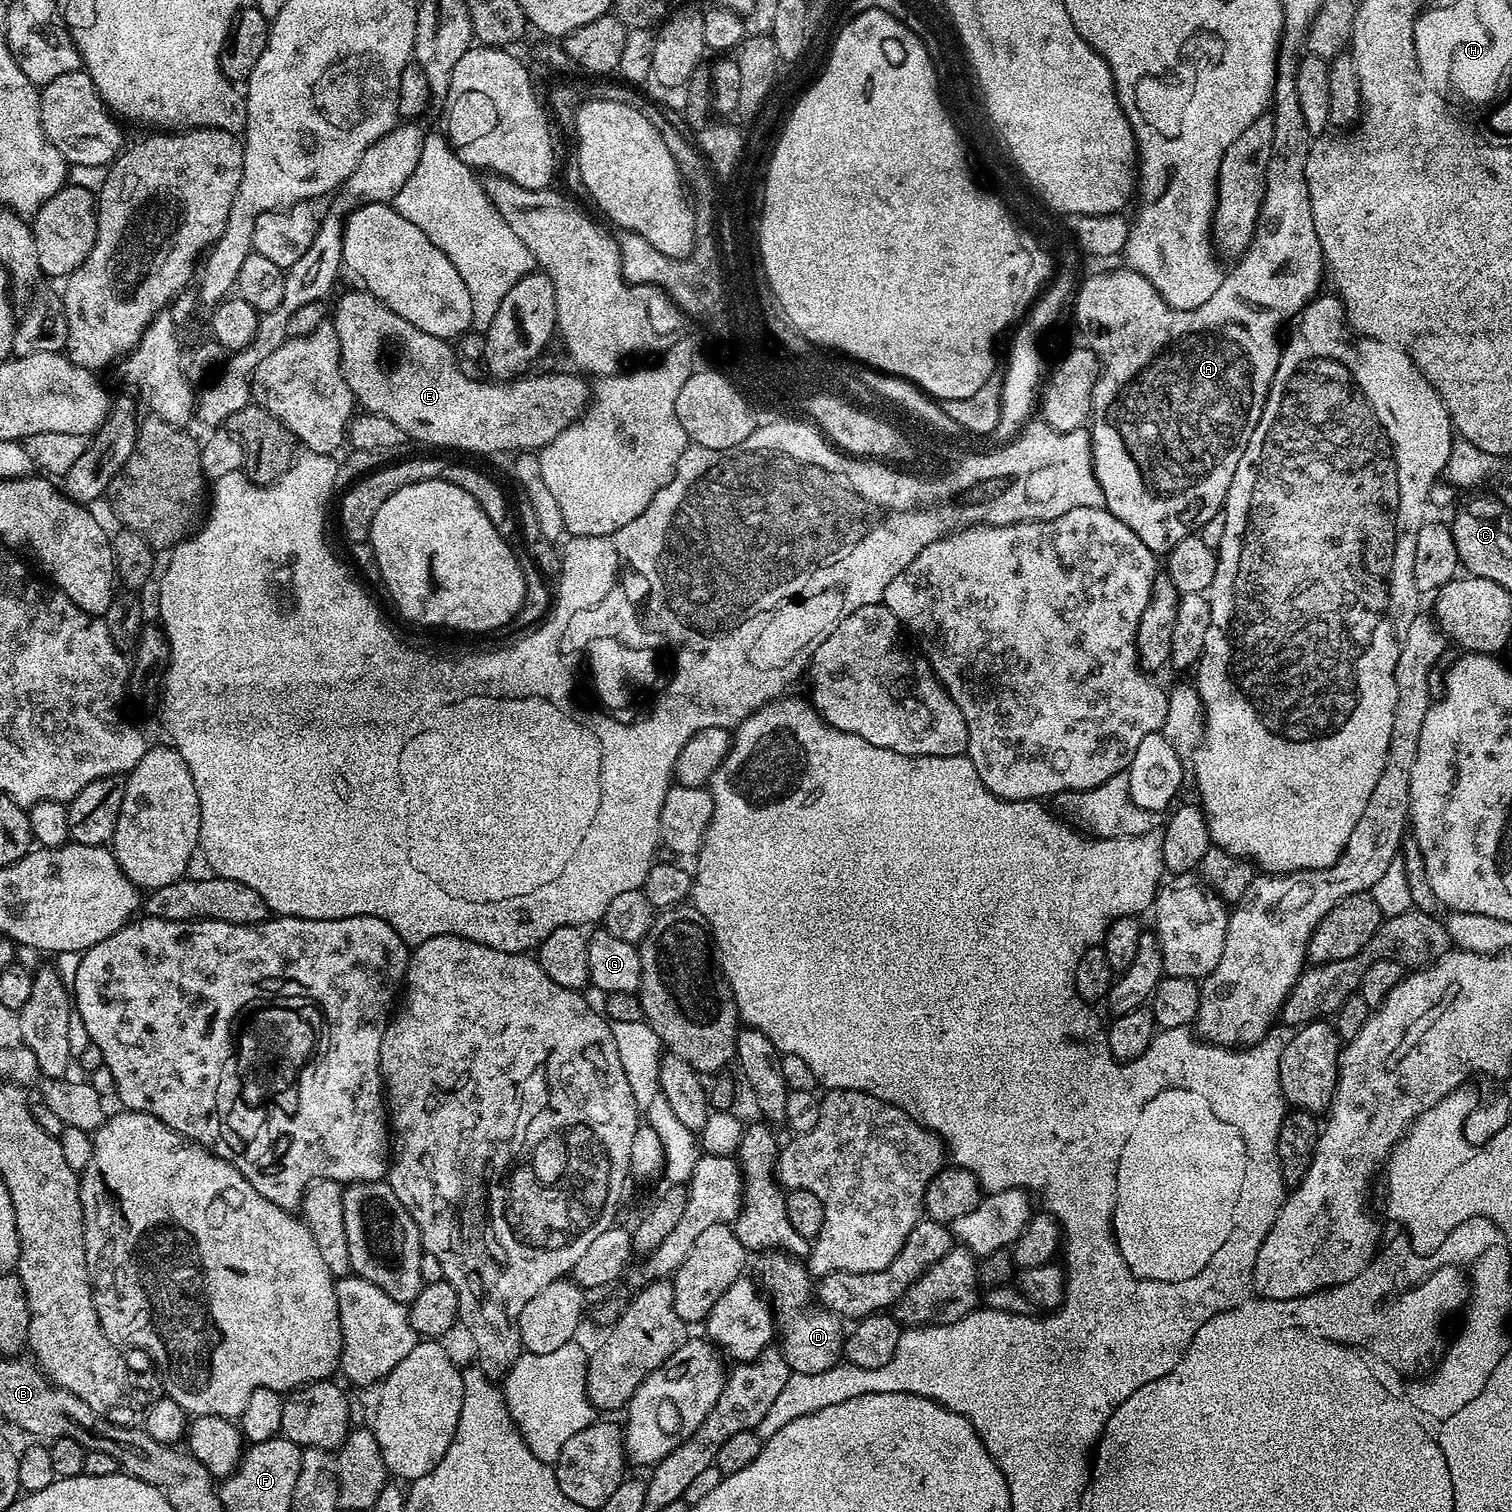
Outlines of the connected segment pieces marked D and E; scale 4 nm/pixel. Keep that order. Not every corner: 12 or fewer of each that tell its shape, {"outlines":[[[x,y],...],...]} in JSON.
{"outlines":[[[779,1250],[757,1255],[789,1369],[841,1363],[845,1321],[814,1302],[814,1277]],[[367,290],[330,322],[365,413],[464,452],[545,448],[580,374],[493,382]]]}

